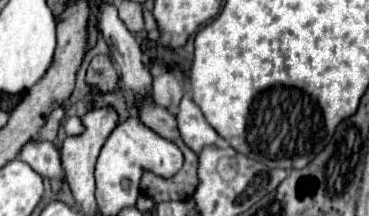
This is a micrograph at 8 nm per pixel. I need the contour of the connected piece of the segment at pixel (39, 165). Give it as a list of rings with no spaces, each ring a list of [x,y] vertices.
[[[28,141],[20,155],[18,155],[24,163],[28,163],[36,173],[40,173],[42,177],[50,177],[50,179],[58,179],[62,175],[62,167],[60,167],[60,153],[54,147],[54,143],[50,141]]]

